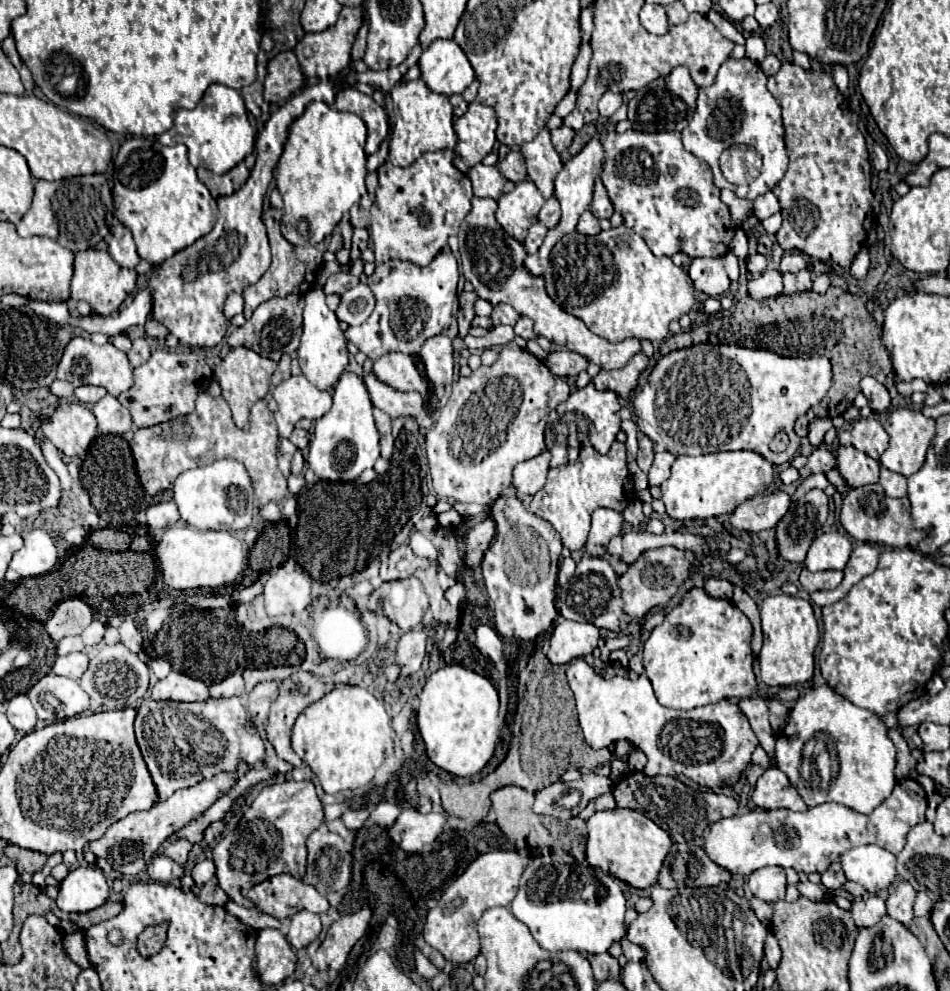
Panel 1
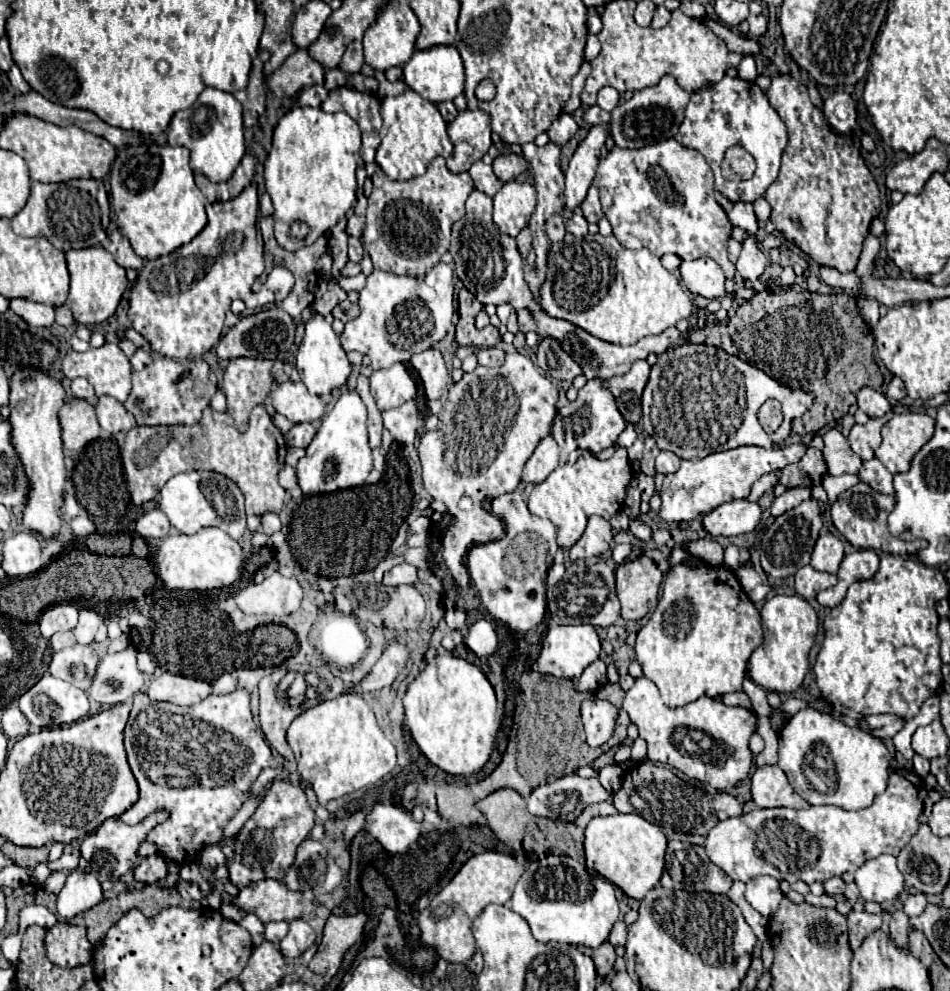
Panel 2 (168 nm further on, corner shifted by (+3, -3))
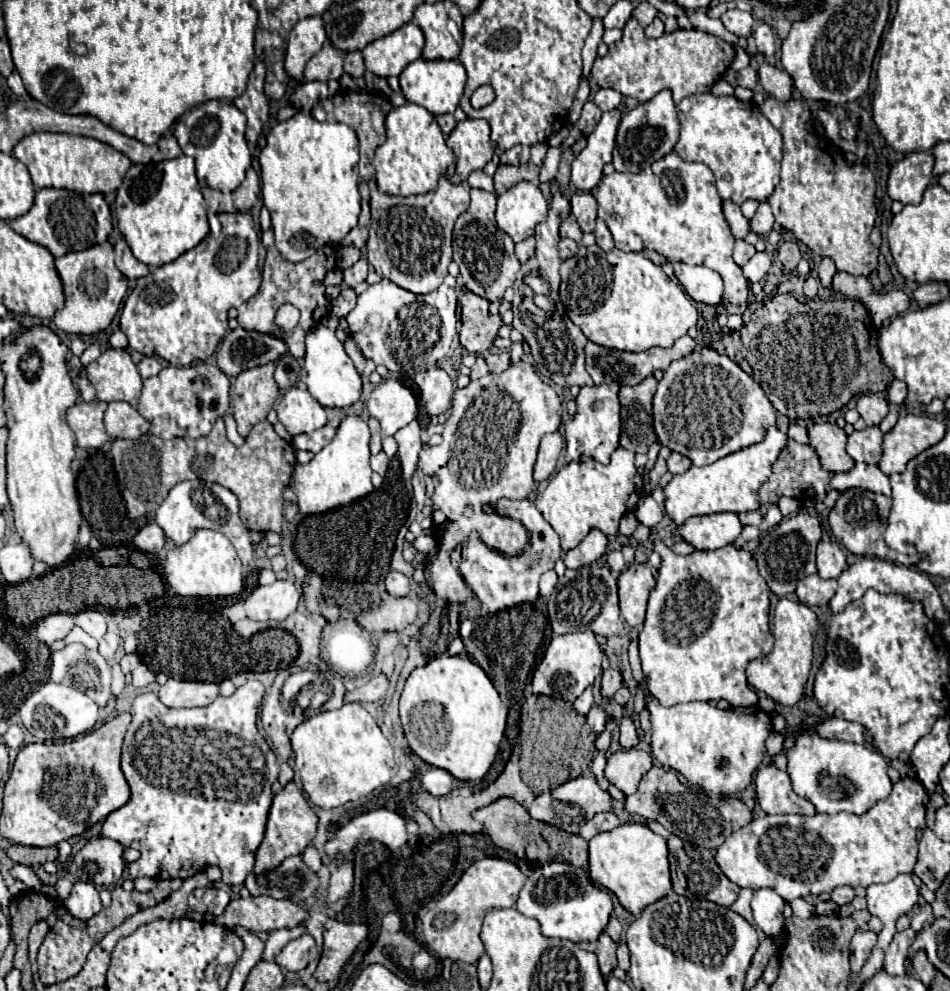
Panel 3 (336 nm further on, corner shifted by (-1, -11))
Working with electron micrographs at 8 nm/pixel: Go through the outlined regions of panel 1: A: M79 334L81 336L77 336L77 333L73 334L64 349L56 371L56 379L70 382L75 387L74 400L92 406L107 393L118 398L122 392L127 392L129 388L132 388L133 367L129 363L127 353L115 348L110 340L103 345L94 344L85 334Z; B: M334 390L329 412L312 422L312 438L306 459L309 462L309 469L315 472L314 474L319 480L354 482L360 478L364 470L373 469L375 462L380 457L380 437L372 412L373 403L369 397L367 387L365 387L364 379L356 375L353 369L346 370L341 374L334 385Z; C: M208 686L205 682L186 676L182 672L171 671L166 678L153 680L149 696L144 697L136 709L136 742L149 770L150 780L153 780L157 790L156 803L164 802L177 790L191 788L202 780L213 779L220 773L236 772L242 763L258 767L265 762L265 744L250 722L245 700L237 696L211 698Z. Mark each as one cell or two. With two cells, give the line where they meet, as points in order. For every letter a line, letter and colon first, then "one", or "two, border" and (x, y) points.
A: two, border (75, 387), (89, 383), (102, 386), (108, 392)
B: one
C: two, border (148, 696), (155, 700), (173, 699), (188, 702), (202, 701), (210, 697)

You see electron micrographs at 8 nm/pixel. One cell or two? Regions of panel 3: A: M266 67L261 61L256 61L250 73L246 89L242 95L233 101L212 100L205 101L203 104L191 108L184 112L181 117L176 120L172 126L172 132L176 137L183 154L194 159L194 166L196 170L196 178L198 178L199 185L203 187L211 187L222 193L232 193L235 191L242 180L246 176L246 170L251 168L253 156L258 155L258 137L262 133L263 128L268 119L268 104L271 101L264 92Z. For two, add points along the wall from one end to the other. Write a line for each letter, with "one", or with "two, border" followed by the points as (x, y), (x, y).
A: two, border (232, 101), (246, 117), (244, 138), (247, 146), (254, 154)

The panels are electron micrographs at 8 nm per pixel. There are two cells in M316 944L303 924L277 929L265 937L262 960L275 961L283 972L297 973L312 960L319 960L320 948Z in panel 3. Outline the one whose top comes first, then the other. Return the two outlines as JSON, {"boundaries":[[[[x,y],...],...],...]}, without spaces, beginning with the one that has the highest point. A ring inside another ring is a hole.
{"boundaries":[[[[301,924],[292,928],[277,929],[272,931],[265,937],[265,948],[262,955],[264,961],[274,961],[278,952],[286,945],[289,941],[293,941],[307,932],[306,927]]],[[[306,932],[284,945],[274,961],[283,972],[297,973],[307,967],[312,960],[319,960],[320,948],[316,944],[314,937]]]]}

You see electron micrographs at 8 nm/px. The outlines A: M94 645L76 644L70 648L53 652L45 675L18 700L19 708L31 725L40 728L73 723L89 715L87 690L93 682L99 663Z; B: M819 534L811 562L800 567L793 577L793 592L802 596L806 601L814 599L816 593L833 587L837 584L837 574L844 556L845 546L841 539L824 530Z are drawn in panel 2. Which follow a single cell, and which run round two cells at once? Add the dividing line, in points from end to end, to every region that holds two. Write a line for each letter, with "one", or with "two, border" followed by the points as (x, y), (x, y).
A: two, border (47, 670), (54, 676), (67, 680), (86, 692)
B: two, border (809, 565), (817, 570), (836, 574)

